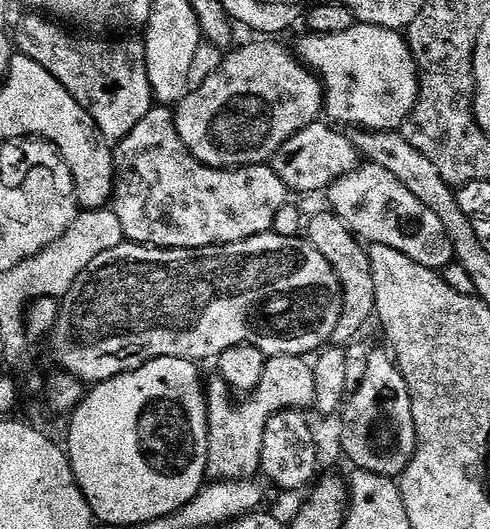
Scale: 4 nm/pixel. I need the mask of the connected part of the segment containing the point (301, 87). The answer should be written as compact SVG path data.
M256 40L260 42L252 42L249 46L237 45L231 52L224 54L224 63L221 64L220 70L214 72L214 76L207 78L201 86L195 87L191 94L185 96L174 110L174 121L176 123L176 131L182 140L182 144L186 144L186 148L203 166L213 166L219 170L236 170L240 166L262 166L271 163L272 159L282 148L282 144L286 144L286 140L290 140L290 136L294 136L302 128L306 128L310 123L317 121L321 117L324 110L324 84L317 75L313 74L299 57L291 49L288 50L284 46L279 46L276 40Z

